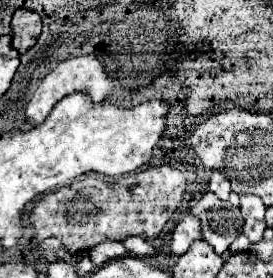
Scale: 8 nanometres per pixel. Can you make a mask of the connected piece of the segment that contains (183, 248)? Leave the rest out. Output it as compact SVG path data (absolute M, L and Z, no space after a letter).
M187 214L175 226L175 230L171 234L171 250L173 250L173 254L187 252L189 244L193 240L199 240L199 238L203 238L203 234L201 234L201 220L197 216L193 216L193 214Z

